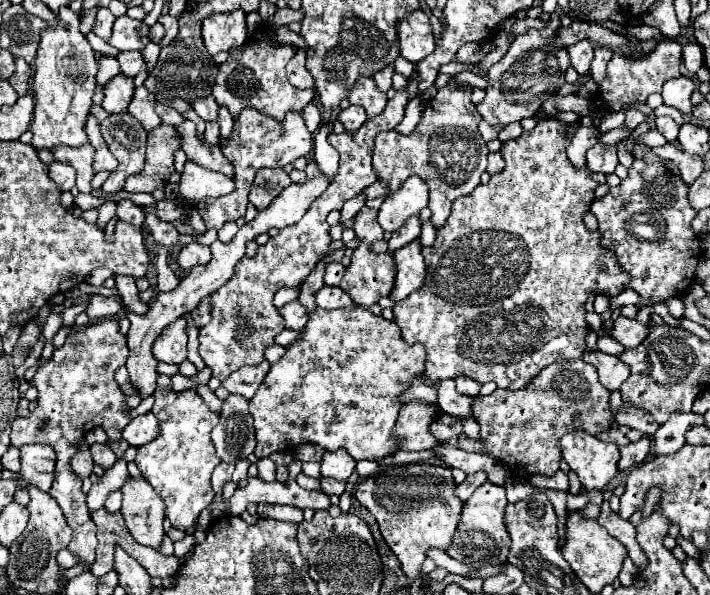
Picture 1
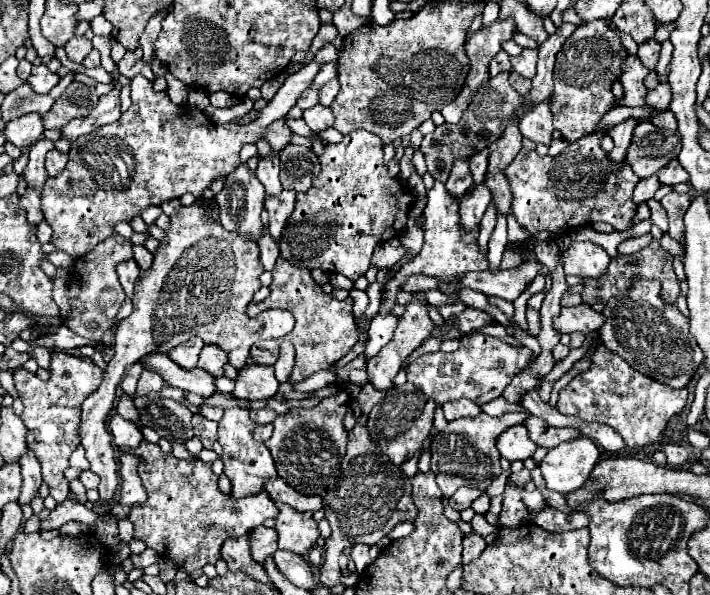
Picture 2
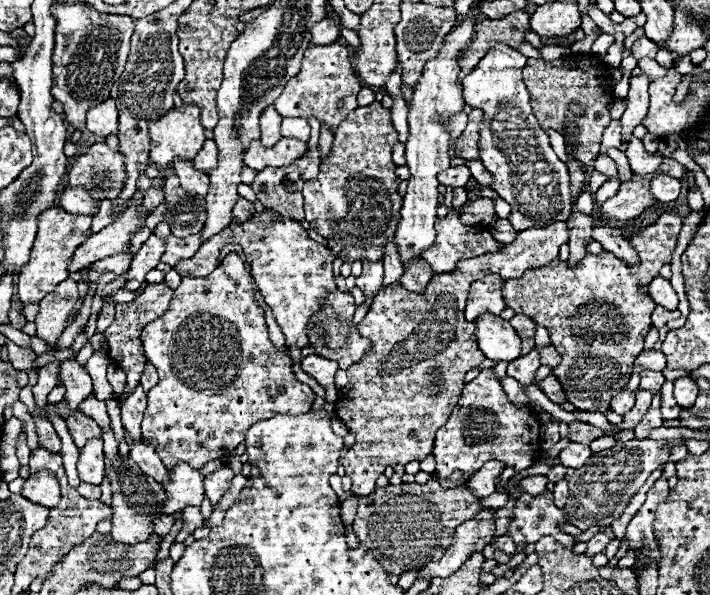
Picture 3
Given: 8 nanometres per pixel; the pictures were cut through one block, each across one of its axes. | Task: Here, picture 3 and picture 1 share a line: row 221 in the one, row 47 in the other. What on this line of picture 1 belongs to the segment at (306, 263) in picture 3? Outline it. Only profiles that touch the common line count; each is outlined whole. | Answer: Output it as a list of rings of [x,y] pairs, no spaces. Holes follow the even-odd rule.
[[[256,32],[248,38],[248,46],[244,50],[232,48],[230,58],[220,64],[220,72],[216,76],[216,84],[212,88],[212,94],[218,102],[218,106],[226,106],[234,118],[234,122],[240,118],[240,112],[248,106],[256,108],[258,112],[276,118],[276,122],[282,122],[288,112],[300,112],[304,110],[316,96],[314,90],[298,90],[294,88],[286,78],[286,64],[294,56],[296,48],[292,44],[276,46],[270,42],[268,34]]]

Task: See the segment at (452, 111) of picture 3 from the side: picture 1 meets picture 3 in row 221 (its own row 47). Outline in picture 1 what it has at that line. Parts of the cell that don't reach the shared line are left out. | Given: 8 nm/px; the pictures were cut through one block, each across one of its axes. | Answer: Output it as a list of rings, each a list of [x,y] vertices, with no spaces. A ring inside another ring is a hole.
[[[416,10],[406,18],[402,18],[398,22],[398,42],[400,42],[400,54],[406,60],[414,64],[424,60],[436,48],[430,18],[422,10]]]

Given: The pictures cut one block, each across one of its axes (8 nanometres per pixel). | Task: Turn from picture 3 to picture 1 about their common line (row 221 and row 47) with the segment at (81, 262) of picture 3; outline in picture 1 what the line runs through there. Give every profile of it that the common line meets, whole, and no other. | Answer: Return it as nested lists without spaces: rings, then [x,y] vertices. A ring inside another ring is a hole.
[[[118,16],[114,22],[110,44],[120,52],[142,50],[150,40],[150,26],[144,20],[134,20],[130,16]]]

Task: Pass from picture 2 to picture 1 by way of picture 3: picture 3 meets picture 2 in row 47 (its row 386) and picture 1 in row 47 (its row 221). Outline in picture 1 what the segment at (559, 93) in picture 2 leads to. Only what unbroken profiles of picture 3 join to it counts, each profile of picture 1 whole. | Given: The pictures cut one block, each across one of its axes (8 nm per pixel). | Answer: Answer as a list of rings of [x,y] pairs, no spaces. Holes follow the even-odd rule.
[[[662,40],[656,50],[652,50],[648,56],[634,60],[624,58],[620,54],[614,54],[606,68],[606,80],[598,86],[598,94],[608,102],[608,108],[612,112],[620,110],[622,106],[630,102],[644,102],[652,92],[660,92],[662,84],[670,78],[680,76],[680,60],[682,60],[682,46],[676,40]]]

